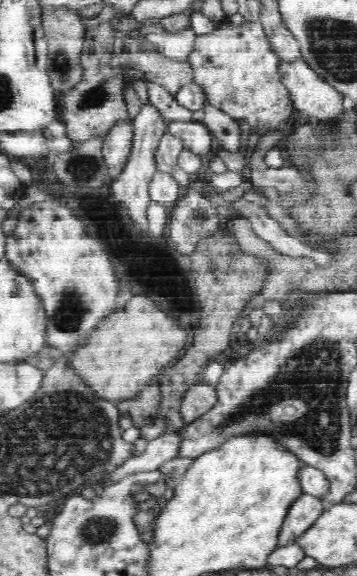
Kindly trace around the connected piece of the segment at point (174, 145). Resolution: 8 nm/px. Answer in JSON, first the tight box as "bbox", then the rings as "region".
{"bbox":[154,131,190,190],"region":[[[165,131],[158,140],[154,150],[154,163],[160,171],[174,174],[174,178],[184,190],[190,185],[190,172],[185,172],[178,165],[178,156],[182,151],[183,145],[180,139],[172,135],[170,131]]]}

